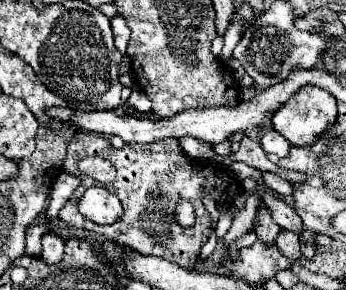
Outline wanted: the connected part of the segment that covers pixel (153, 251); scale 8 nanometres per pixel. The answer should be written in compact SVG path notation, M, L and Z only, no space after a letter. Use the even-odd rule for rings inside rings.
M78 131L70 145L68 155L64 159L64 171L78 171L78 161L86 155L96 155L102 159L108 159L116 167L116 179L108 185L104 185L112 195L116 195L122 203L122 217L120 221L112 225L96 225L80 215L78 201L70 199L58 213L58 217L78 229L100 233L108 239L112 239L118 245L124 245L140 255L154 255L162 257L170 263L176 263L184 269L194 269L202 245L210 237L210 217L208 211L202 205L202 195L210 193L214 199L228 199L228 201L240 201L244 195L238 191L236 181L226 173L226 169L216 165L204 165L198 167L198 171L190 169L190 159L182 155L182 147L176 139L164 139L154 143L126 143L122 149L114 149L110 145L108 137L102 135L90 135L84 131ZM178 201L190 201L196 209L196 223L192 227L180 227L174 217L174 207Z

